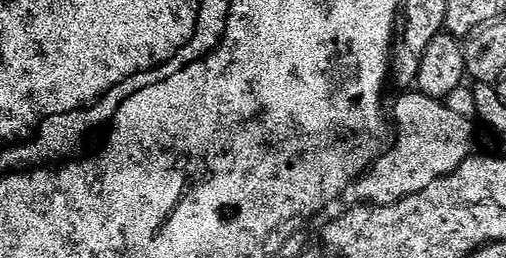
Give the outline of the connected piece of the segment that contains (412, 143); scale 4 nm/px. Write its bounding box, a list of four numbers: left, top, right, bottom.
[347,92,475,206]

